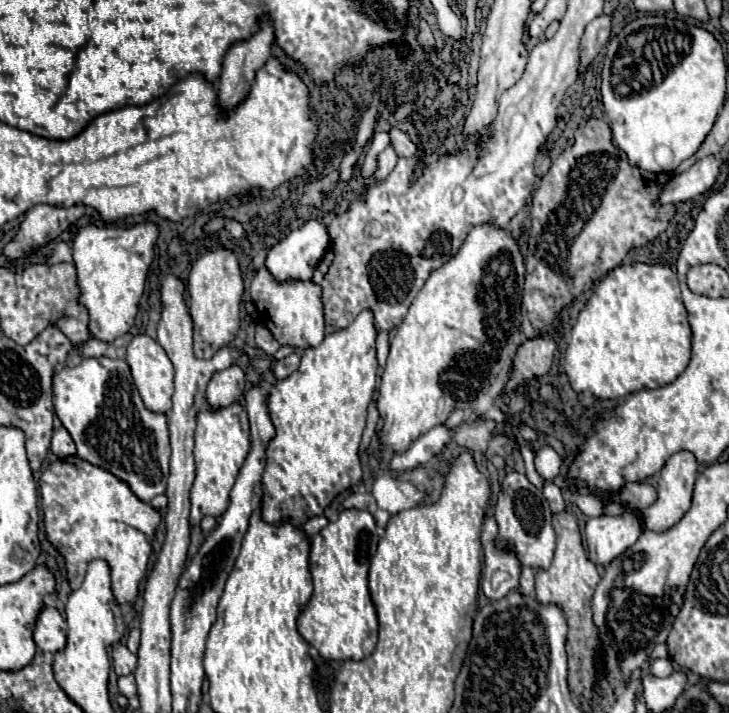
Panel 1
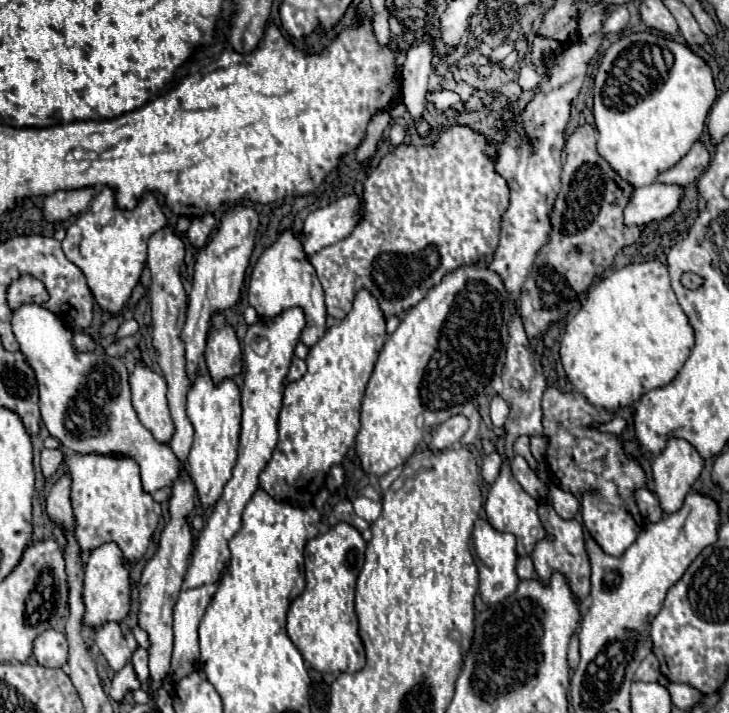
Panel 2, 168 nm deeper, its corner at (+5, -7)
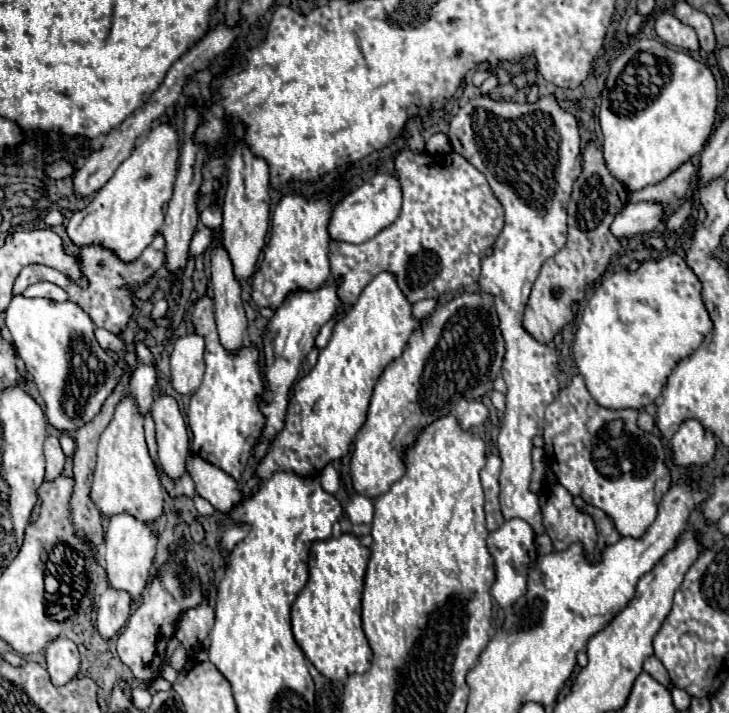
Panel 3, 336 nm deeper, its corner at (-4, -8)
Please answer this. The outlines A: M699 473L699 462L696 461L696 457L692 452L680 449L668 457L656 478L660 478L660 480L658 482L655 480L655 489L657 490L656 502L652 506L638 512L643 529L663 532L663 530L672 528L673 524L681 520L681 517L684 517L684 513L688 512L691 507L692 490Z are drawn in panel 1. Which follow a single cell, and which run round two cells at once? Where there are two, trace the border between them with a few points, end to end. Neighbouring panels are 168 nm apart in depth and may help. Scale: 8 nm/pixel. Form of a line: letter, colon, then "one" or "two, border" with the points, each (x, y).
A: one

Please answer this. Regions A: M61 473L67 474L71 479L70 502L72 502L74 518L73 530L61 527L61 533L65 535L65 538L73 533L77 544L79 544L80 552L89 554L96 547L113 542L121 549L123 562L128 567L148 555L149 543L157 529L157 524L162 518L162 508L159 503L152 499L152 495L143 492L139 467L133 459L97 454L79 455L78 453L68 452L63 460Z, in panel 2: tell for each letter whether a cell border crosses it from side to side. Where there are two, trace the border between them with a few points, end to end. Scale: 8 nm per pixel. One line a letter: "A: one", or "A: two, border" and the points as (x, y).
A: one

